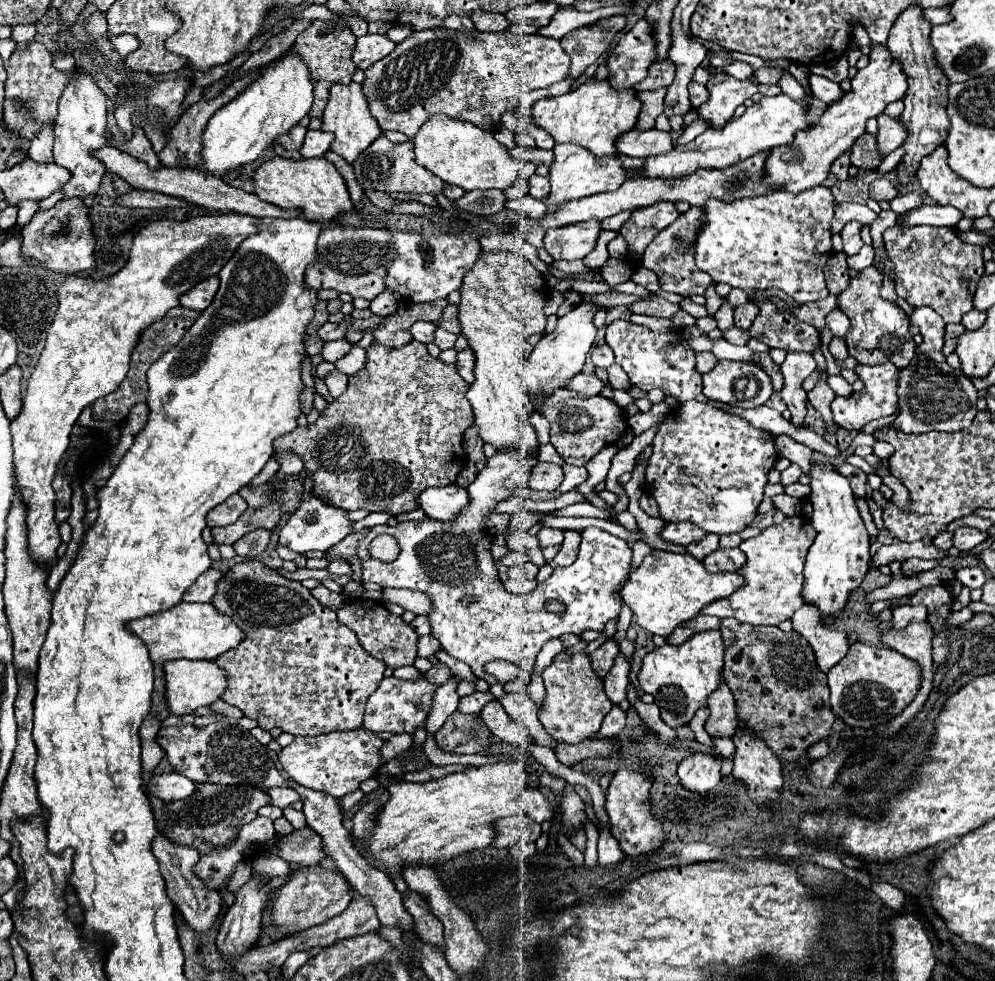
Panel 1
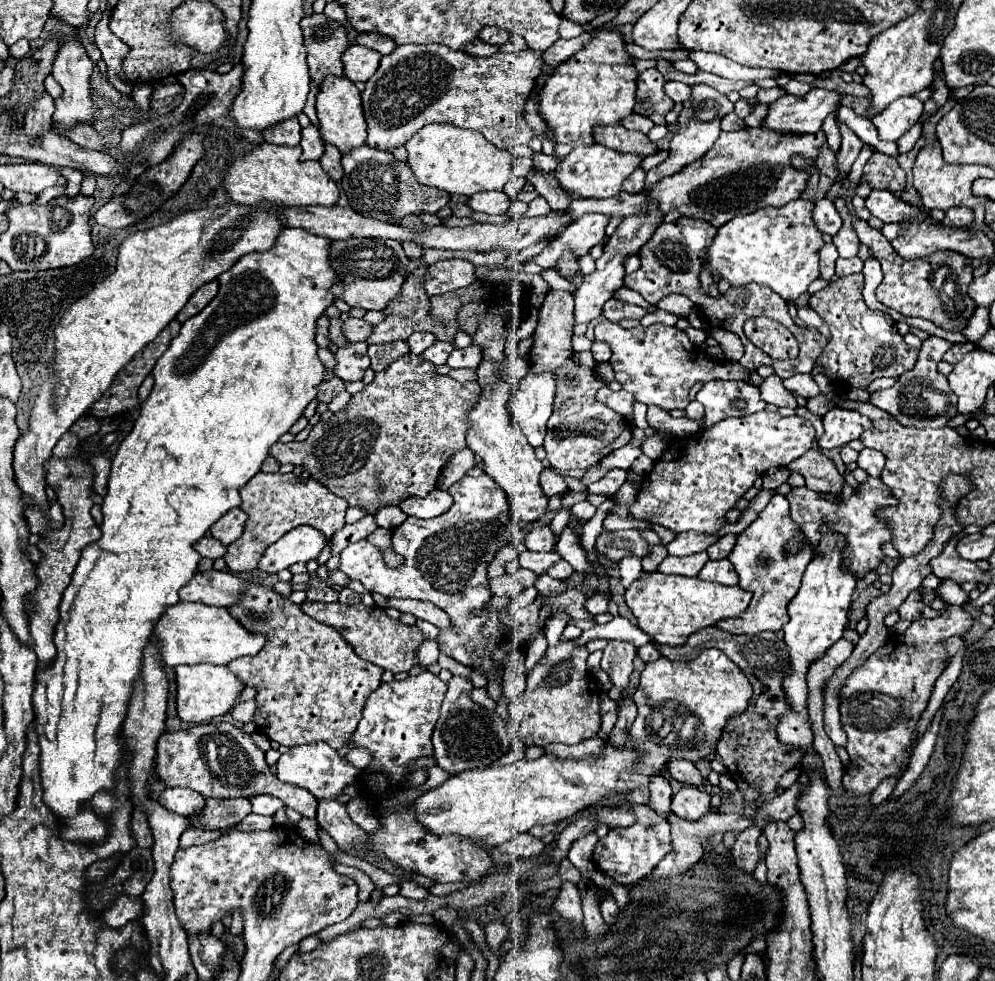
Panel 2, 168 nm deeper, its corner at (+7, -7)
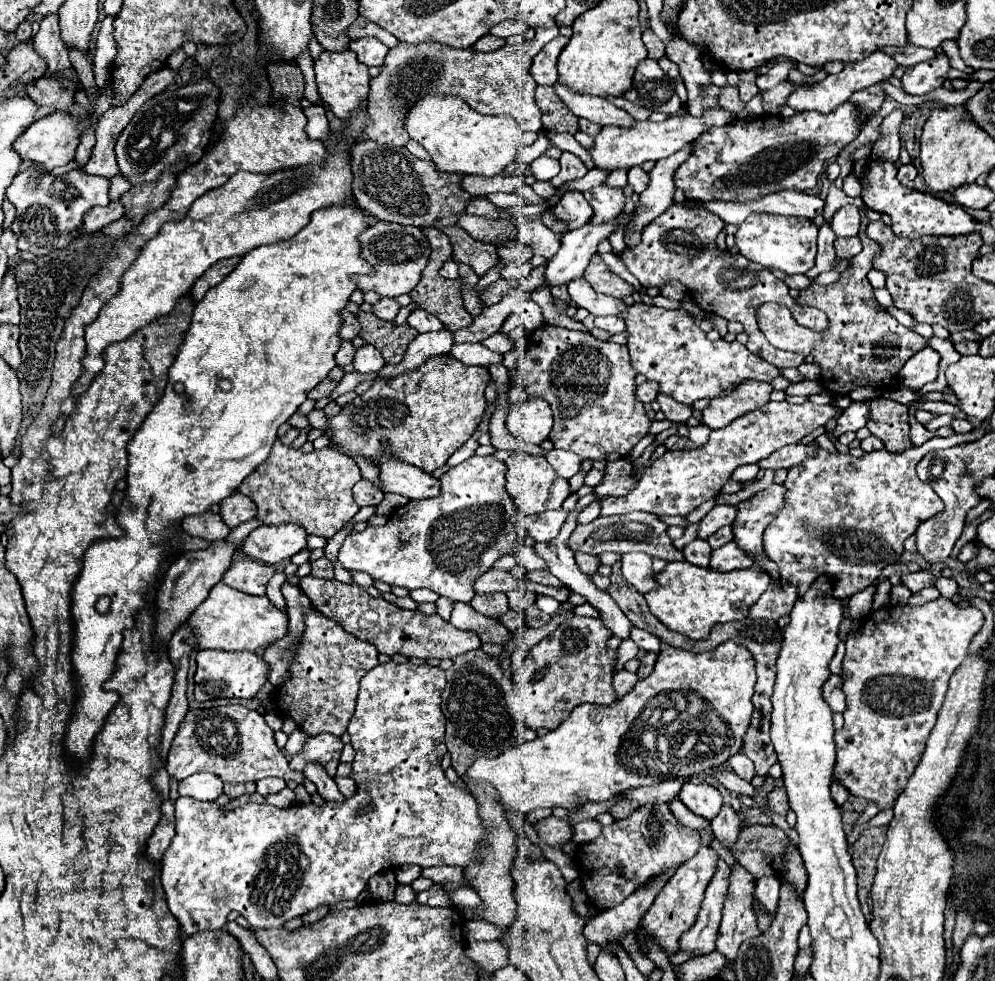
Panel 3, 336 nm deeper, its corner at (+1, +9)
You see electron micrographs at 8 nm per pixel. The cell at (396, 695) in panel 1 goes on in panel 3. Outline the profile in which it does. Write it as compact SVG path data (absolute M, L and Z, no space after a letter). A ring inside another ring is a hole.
M386 662L378 664L372 668L362 680L360 680L360 692L356 700L356 712L348 724L348 734L352 738L352 746L356 750L356 758L352 762L352 774L350 778L356 782L356 794L346 798L344 802L324 802L324 804L294 804L288 808L276 808L270 804L256 804L248 802L244 806L238 806L234 810L224 810L214 802L200 802L194 798L178 798L176 800L176 836L170 844L170 848L164 852L162 858L162 886L166 892L166 902L174 918L180 922L180 928L184 934L196 934L200 930L216 930L223 928L228 922L227 916L232 910L240 912L252 926L252 930L260 928L270 928L270 926L284 926L290 918L304 916L306 912L322 906L322 904L336 904L338 900L354 900L364 888L370 876L378 874L380 870L386 868L396 868L404 864L418 864L422 868L426 866L466 866L478 856L478 846L484 844L484 830L478 818L478 804L474 796L448 782L444 776L444 770L440 768L440 760L446 754L444 746L444 730L446 730L446 716L440 708L440 696L446 686L446 674L438 666L428 666L428 664L396 664L396 662Z

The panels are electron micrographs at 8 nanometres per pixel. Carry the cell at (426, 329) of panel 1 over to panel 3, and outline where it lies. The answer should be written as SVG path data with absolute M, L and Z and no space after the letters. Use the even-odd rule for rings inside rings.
M414 310L410 316L408 316L408 320L406 320L414 330L418 330L420 334L422 332L434 332L434 330L442 330L444 326L442 326L442 322L436 318L436 316L432 316L432 314L428 314L426 310Z

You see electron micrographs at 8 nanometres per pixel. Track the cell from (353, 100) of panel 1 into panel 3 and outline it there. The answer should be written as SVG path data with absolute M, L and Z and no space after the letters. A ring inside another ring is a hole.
M350 48L344 52L324 50L314 60L314 72L316 72L316 84L318 84L320 98L332 108L332 112L340 120L348 120L350 112L356 110L364 102L364 98L368 98L368 90L370 90L368 68L356 60L356 54Z

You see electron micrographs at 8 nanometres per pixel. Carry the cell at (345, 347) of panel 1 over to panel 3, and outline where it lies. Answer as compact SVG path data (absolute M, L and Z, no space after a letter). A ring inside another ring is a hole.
M370 344L358 348L358 352L354 356L354 370L356 372L378 372L384 364L386 362L384 362L382 354Z

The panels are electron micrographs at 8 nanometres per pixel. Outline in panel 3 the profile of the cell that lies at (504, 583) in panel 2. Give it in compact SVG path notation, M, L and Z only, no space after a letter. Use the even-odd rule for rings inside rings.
M490 568L486 574L476 578L474 592L476 594L492 594L492 592L510 592L518 588L518 578L514 578L510 572Z

